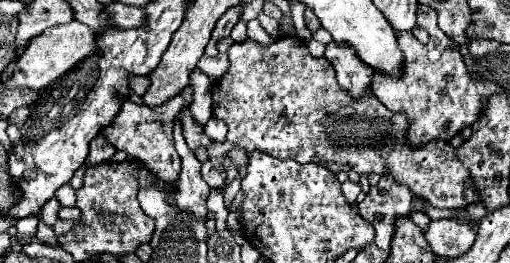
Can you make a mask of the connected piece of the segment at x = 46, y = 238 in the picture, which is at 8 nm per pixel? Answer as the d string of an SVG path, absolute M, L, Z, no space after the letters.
M41 222L41 224L39 224L39 228L37 228L37 238L39 238L41 242L45 242L45 244L52 244L54 247L59 247L59 244L55 242L53 228L51 228L51 226L47 226L45 222Z

